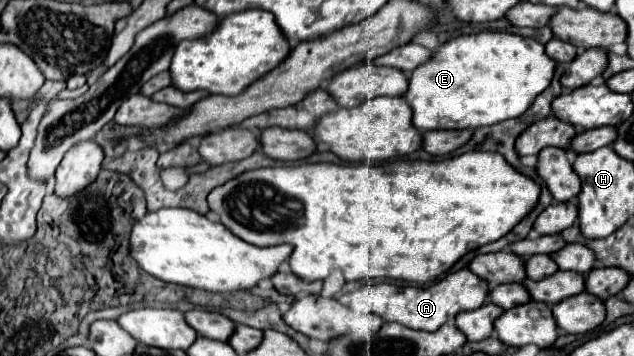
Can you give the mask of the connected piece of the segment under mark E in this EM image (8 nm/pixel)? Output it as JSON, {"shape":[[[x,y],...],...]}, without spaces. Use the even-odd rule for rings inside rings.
{"shape":[[[482,31],[476,35],[460,35],[436,49],[434,57],[416,67],[410,75],[410,85],[406,91],[406,101],[410,103],[414,117],[412,123],[420,131],[432,129],[478,129],[486,125],[496,125],[506,119],[516,119],[524,115],[534,99],[550,85],[554,77],[556,61],[544,51],[544,45],[512,33],[502,31]]]}

